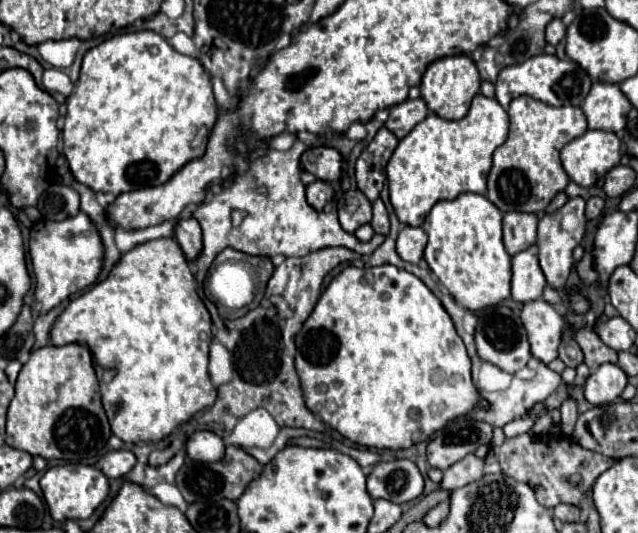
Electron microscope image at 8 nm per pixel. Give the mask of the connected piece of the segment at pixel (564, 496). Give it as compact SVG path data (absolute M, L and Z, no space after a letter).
M530 433L506 439L496 449L496 457L502 467L502 473L516 481L528 483L534 489L536 499L544 507L556 507L560 503L572 503L578 507L582 497L586 497L586 493L594 487L596 479L616 463L616 459L596 451L588 451L572 439L562 437L536 439Z

